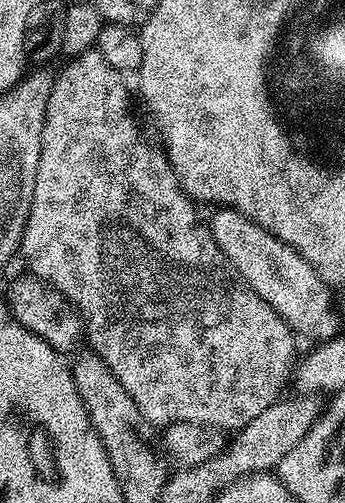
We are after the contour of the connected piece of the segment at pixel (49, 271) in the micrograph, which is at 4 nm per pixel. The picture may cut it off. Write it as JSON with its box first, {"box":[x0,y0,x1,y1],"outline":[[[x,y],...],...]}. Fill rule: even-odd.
{"box":[20,49,297,433],"outline":[[[93,49],[69,58],[68,64],[61,69],[60,75],[54,78],[54,89],[50,89],[50,105],[46,105],[44,128],[40,138],[40,156],[38,157],[38,177],[34,181],[34,201],[30,205],[30,217],[26,221],[24,238],[20,241],[20,251],[28,262],[27,270],[33,275],[49,283],[58,293],[65,295],[72,306],[80,312],[86,328],[86,343],[95,351],[106,365],[110,365],[110,373],[122,381],[122,389],[134,397],[134,405],[138,405],[138,413],[146,417],[146,421],[163,429],[170,423],[193,423],[216,427],[225,433],[242,431],[262,409],[270,409],[270,405],[281,398],[284,386],[289,386],[294,375],[294,360],[297,358],[296,347],[292,344],[294,332],[285,323],[283,317],[274,313],[250,285],[232,270],[231,263],[218,249],[211,230],[200,224],[196,216],[197,204],[188,198],[180,188],[178,177],[170,165],[167,155],[159,146],[144,140],[136,119],[132,116],[132,99],[128,96],[125,76],[106,65],[106,57]]]}

